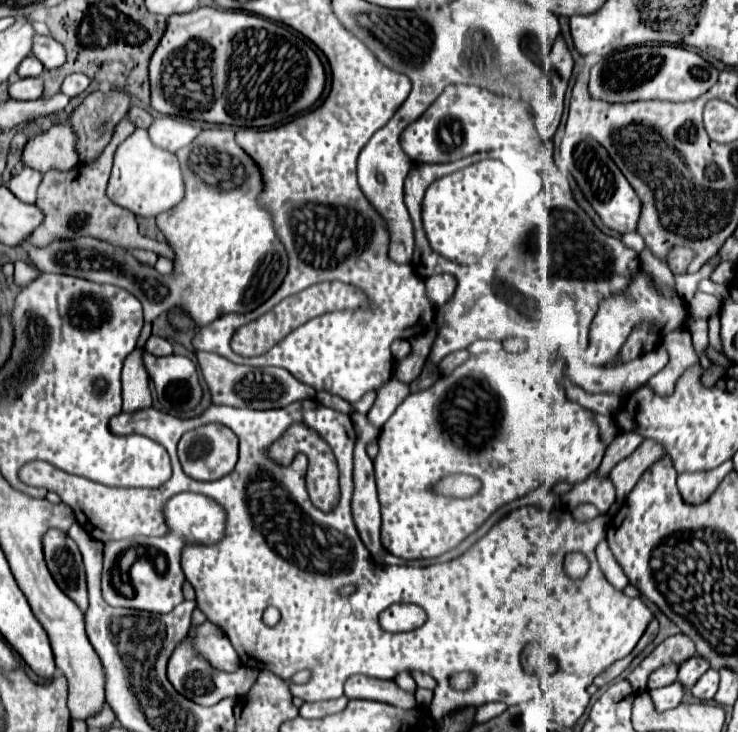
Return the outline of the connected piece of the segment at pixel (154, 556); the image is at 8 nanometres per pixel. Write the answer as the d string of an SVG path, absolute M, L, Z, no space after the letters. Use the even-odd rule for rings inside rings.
M178 493L172 499L176 499L176 519L168 519L168 533L164 537L136 537L104 543L102 595L108 605L170 613L184 601L182 585L186 579L178 565L182 549L186 545L214 545L224 537L226 511L220 503L196 493Z

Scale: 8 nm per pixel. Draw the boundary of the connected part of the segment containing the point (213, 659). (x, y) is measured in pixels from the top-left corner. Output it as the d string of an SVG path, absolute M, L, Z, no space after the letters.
M206 621L204 625L200 625L200 629L194 631L194 637L196 649L204 653L204 657L212 663L212 667L220 671L236 671L240 667L238 653L234 651L226 633L214 623Z

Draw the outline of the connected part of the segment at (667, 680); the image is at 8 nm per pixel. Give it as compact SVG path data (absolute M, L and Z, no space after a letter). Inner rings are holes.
M666 665L666 667L660 667L656 669L650 679L648 679L648 691L652 689L660 689L664 685L672 685L672 681L676 681L676 673L678 673L678 667L676 665Z

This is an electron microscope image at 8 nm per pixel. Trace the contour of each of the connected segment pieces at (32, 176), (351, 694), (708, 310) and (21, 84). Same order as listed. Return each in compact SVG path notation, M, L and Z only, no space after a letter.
M24 167L22 173L14 175L8 183L8 189L24 203L34 203L36 201L36 195L38 195L38 187L40 187L40 181L42 181L42 175L40 171L36 169L30 169L30 167Z
M354 675L346 681L346 697L348 699L368 699L388 703L400 709L414 709L414 695L402 691L394 680L372 679L366 675Z
M696 293L694 299L690 301L693 314L696 319L708 319L712 313L716 313L720 309L720 301L712 295L704 295L704 293Z
M30 77L30 79L16 79L10 85L10 97L28 101L28 99L40 99L44 93L44 79L42 77Z

